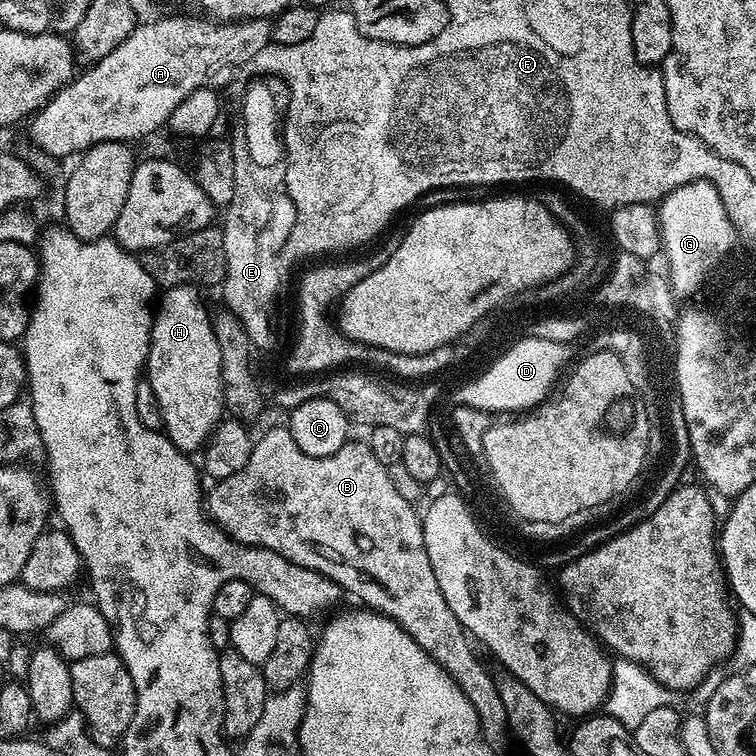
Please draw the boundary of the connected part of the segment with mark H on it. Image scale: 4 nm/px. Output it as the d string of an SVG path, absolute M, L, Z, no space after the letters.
M183 284L182 286L167 289L167 291L163 293L164 297L162 297L161 300L159 297L152 318L152 337L146 349L146 378L154 390L154 398L158 398L158 410L162 414L162 422L164 423L162 429L163 435L166 437L166 440L166 435L168 435L168 440L172 443L169 445L171 445L175 451L185 454L192 454L191 452L199 453L201 449L203 449L204 445L208 442L208 435L216 429L216 425L220 423L226 412L224 387L222 386L222 354L218 350L218 340L214 338L214 328L212 326L213 317L210 315L210 312L208 316L207 310L204 309L204 304L200 301L200 292L201 289L199 287Z

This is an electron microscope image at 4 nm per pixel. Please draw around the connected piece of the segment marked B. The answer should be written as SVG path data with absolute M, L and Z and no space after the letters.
M287 427L272 428L269 432L264 432L261 436L258 436L250 450L250 462L246 462L246 466L242 470L238 470L238 474L230 474L230 478L215 481L211 487L212 489L209 492L207 489L206 492L206 515L209 521L215 524L227 539L237 540L241 546L274 550L274 554L286 558L290 564L297 564L303 568L309 568L311 572L322 574L328 580L336 583L337 589L344 591L345 588L350 595L357 596L360 599L357 601L363 607L370 608L374 612L380 612L383 616L388 616L394 622L398 622L402 626L402 630L406 630L406 634L410 634L410 638L414 638L414 642L418 642L418 646L422 646L422 650L426 650L426 654L431 660L438 662L438 666L442 666L442 670L446 670L446 674L450 674L450 678L454 678L454 682L458 682L462 694L466 694L466 698L470 698L470 706L474 706L474 710L478 714L480 729L490 747L503 750L507 746L508 740L510 744L506 709L502 698L498 694L498 686L493 673L488 673L484 669L483 662L476 657L476 652L472 649L474 647L473 641L468 633L464 631L462 622L458 622L458 618L454 618L454 610L450 610L450 606L446 606L446 598L442 598L442 589L438 587L438 578L434 578L434 566L430 566L430 554L426 554L421 513L412 509L415 508L413 501L402 498L402 494L398 494L398 490L394 490L394 482L390 482L387 466L382 462L378 462L378 458L374 458L374 454L368 449L367 443L355 444L355 442L349 442L342 446L342 450L338 450L326 458L310 458L310 454L302 454L302 450L298 450L298 446L288 435Z

